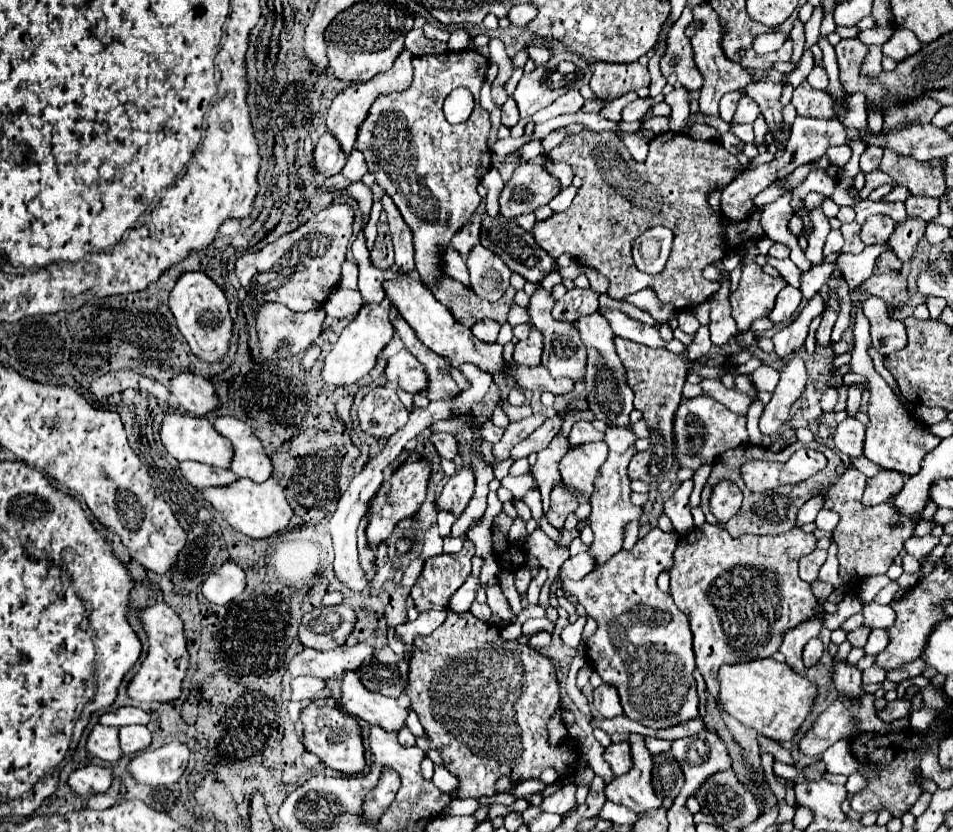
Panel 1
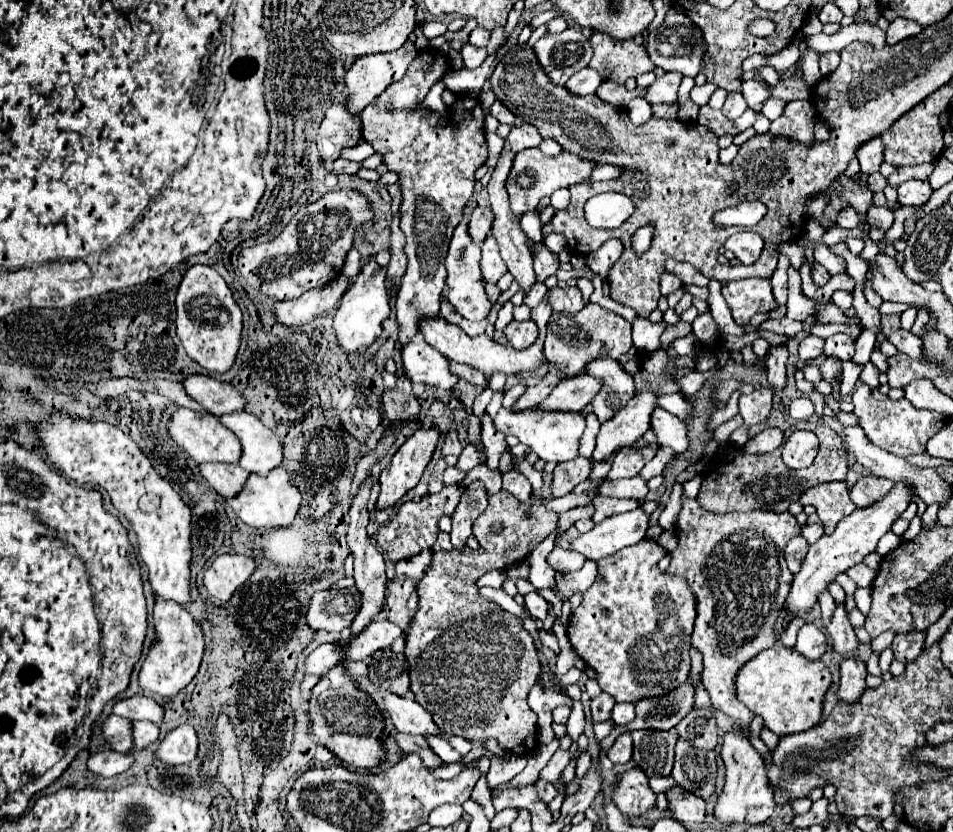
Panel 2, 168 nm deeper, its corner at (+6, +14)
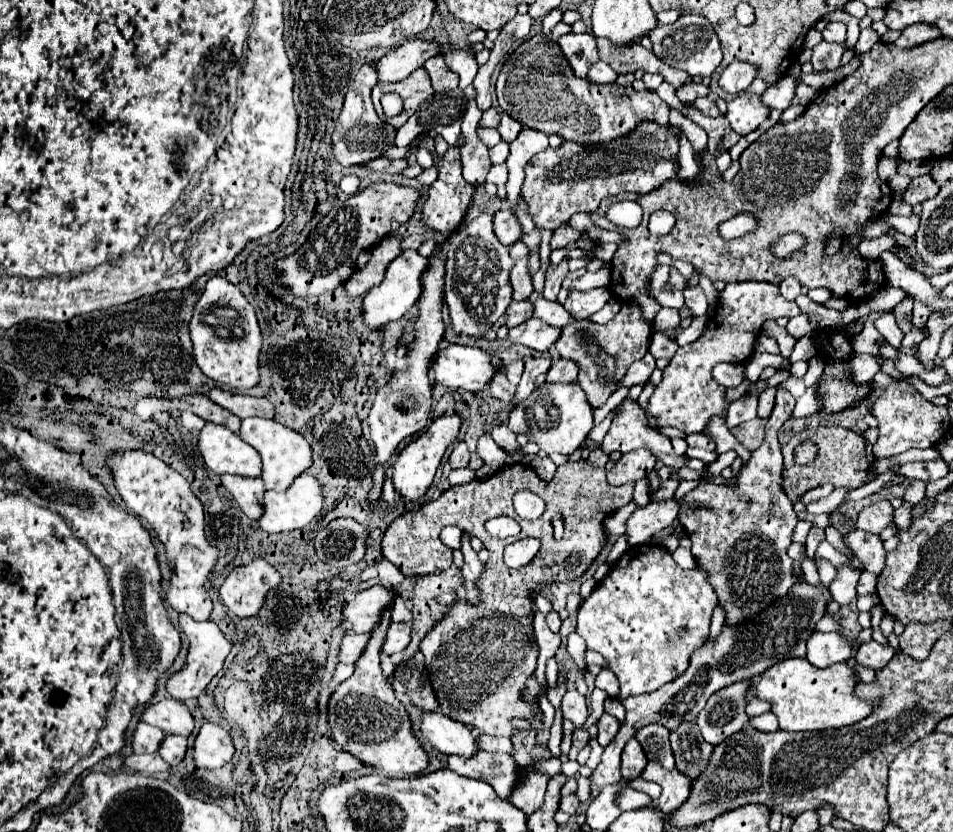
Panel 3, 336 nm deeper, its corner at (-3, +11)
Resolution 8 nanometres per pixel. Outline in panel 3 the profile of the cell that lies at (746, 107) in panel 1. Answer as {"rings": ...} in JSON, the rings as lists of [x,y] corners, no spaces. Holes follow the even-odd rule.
{"rings":[[[791,74],[783,76],[777,84],[773,84],[773,88],[767,88],[765,94],[761,96],[765,100],[765,104],[769,104],[771,108],[777,110],[785,110],[791,106],[793,98],[795,98],[795,88],[797,88],[799,80],[793,78]]]}

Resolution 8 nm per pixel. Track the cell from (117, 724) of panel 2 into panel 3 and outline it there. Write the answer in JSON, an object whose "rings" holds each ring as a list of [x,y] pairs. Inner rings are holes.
{"rings":[[[139,722],[135,734],[133,734],[133,752],[135,754],[147,754],[147,752],[157,752],[161,742],[165,740],[165,732],[149,726],[145,722]]]}

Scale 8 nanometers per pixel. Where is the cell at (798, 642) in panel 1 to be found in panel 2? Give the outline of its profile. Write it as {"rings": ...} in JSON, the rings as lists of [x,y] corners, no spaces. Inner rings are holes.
{"rings":[[[896,483],[880,501],[876,501],[876,503],[872,503],[868,507],[854,509],[852,515],[844,517],[838,523],[838,527],[836,527],[836,531],[832,535],[824,535],[820,541],[810,545],[810,551],[804,557],[802,569],[794,575],[790,595],[788,595],[786,603],[784,603],[786,617],[782,621],[782,627],[788,629],[788,625],[794,619],[804,617],[806,613],[810,613],[814,609],[814,605],[818,603],[820,593],[828,591],[828,583],[832,583],[838,573],[844,573],[846,569],[862,563],[862,559],[876,549],[876,543],[880,541],[880,537],[890,531],[892,523],[906,511],[906,507],[914,501],[914,497],[916,497],[916,491],[910,485]]]}

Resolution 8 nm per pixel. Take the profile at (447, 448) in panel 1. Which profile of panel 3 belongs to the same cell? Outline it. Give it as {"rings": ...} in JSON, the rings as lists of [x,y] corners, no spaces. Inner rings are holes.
{"rings":[[[459,442],[459,444],[453,448],[451,456],[449,456],[449,464],[451,464],[451,468],[467,468],[469,458],[471,458],[471,452],[469,452],[467,444],[465,444],[465,442]]]}

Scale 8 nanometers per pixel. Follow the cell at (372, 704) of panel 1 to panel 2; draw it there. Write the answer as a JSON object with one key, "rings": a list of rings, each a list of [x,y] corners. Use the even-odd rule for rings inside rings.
{"rings":[[[382,693],[382,697],[386,717],[396,731],[410,735],[440,733],[440,729],[432,721],[432,715],[424,707],[420,707],[414,699],[406,699],[394,693]]]}

